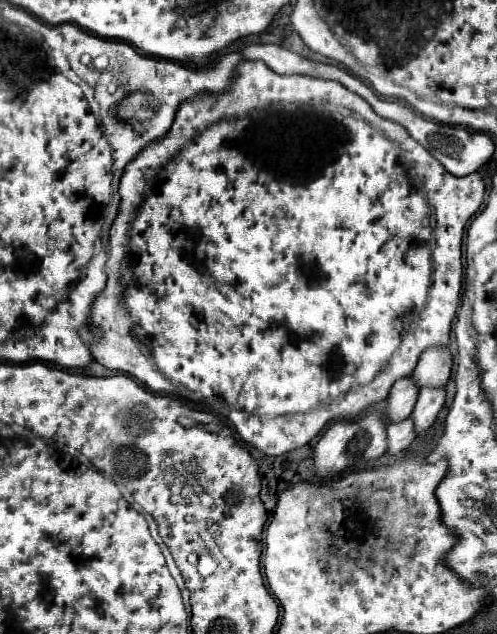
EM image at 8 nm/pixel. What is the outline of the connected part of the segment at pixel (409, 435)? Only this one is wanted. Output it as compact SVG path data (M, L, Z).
M404 419L402 423L390 423L388 425L388 453L400 453L408 449L408 445L414 441L416 431L412 427L412 419Z

